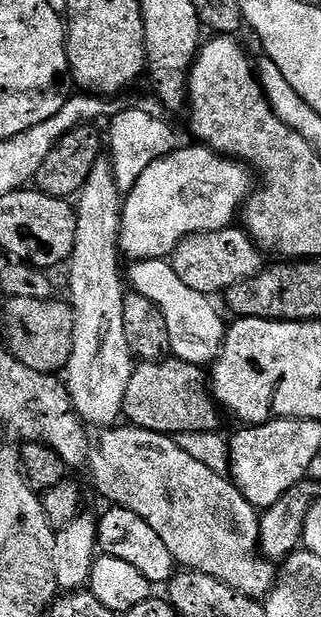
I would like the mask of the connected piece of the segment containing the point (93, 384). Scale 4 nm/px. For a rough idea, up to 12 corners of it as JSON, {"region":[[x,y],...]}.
{"region":[[108,158],[75,201],[63,380],[98,429],[135,358],[119,273],[123,195]]}

